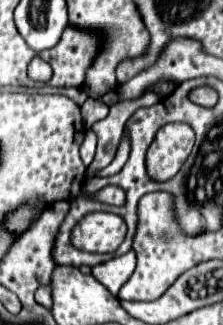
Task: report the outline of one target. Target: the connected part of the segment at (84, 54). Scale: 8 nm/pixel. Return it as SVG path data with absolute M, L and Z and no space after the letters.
M68 26L60 44L40 54L42 60L52 66L52 80L48 84L80 88L84 84L84 72L90 66L96 50L98 40L94 36Z

